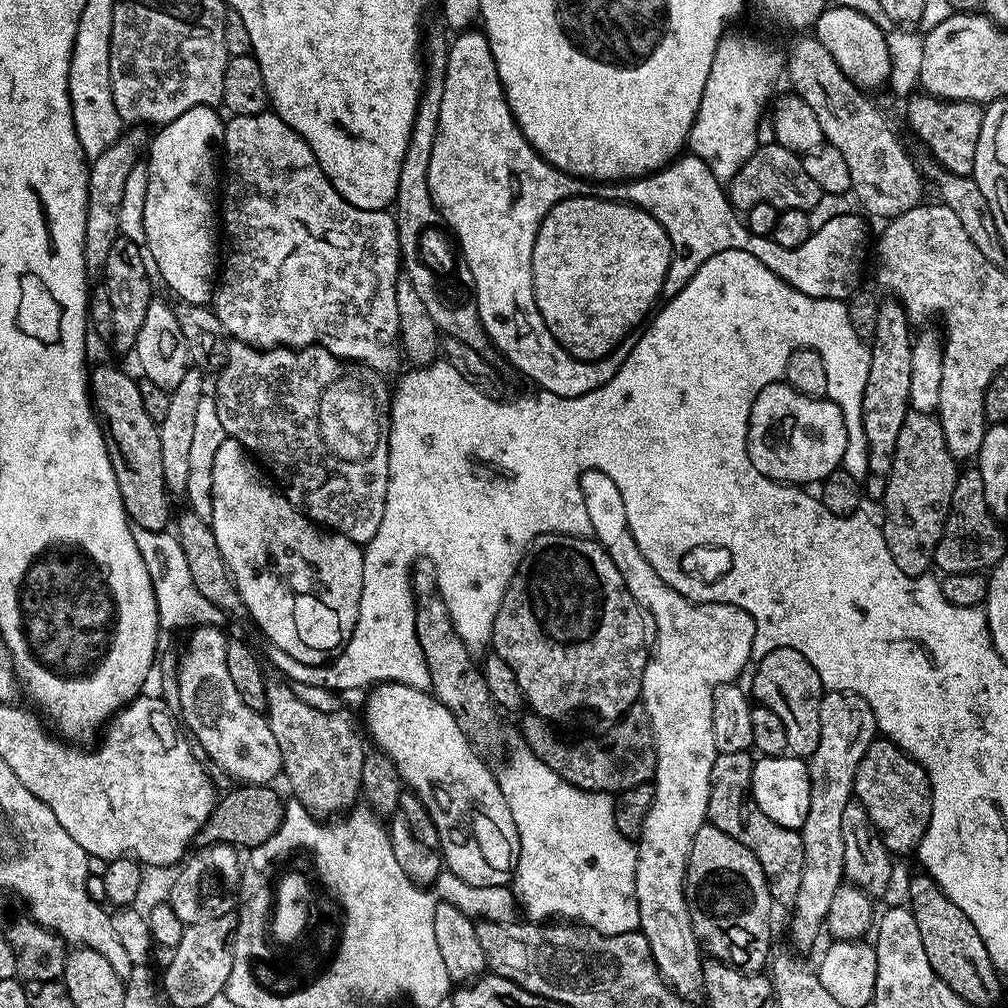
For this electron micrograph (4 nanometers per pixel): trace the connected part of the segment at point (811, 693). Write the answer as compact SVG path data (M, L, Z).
M779 648L755 665L750 696L757 705L774 710L786 726L788 752L801 758L810 758L818 746L820 737L820 703L826 691L818 670L798 654L793 648Z

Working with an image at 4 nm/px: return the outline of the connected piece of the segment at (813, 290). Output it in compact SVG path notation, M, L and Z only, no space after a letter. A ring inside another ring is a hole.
M844 212L841 216L832 216L824 225L817 227L810 238L806 238L806 242L802 242L802 246L797 248L787 248L786 246L778 246L778 242L774 242L771 235L759 236L757 232L749 231L748 242L746 245L746 251L752 256L756 256L762 262L762 266L766 266L774 274L778 274L778 278L782 278L788 285L794 290L798 290L802 294L806 294L810 298L822 298L823 300L843 300L847 301L848 297L853 292L857 291L858 285L856 284L860 280L860 271L864 268L864 251L870 248L870 240L868 244L868 224L860 216L855 216L852 212Z

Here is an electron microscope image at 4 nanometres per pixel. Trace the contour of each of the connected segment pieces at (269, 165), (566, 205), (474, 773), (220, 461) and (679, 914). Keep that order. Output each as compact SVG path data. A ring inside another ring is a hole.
M265 110L257 114L257 116L232 116L225 123L224 138L222 141L223 155L228 155L228 181L222 184L222 232L228 235L228 257L223 257L222 271L218 276L218 283L214 288L214 311L218 319L222 322L225 333L232 340L241 340L243 344L253 344L256 348L325 348L330 350L330 354L334 354L339 360L350 360L357 364L364 364L368 368L381 374L389 374L395 370L399 364L402 364L402 352L398 347L400 339L400 327L398 326L398 302L394 302L394 294L396 293L396 283L402 275L402 261L400 258L400 243L398 242L398 230L396 229L396 218L391 211L381 210L362 210L358 206L354 206L350 202L346 202L346 198L342 198L342 194L338 194L338 190L334 190L334 186L326 178L326 174L322 170L322 166L318 162L318 158L314 154L314 150L310 150L310 146L302 139L298 133L290 126L286 126L286 122L282 122L282 118L273 114L271 111Z
M591 194L582 196L571 196L560 200L547 212L539 226L539 232L535 236L534 254L531 256L532 285L534 286L535 304L542 314L543 321L546 322L547 329L554 334L558 343L563 345L565 350L572 357L581 360L584 356L593 356L595 360L600 360L608 356L621 343L629 337L628 333L636 324L640 323L642 318L649 315L649 308L654 300L658 300L661 295L662 282L666 278L666 270L669 269L670 258L672 257L672 243L665 228L649 212L643 211L636 205L629 204L627 201L621 201L614 198L606 200L596 198Z
M385 682L375 685L367 695L368 694L368 701L364 704L364 720L362 716L363 727L366 729L366 732L366 727L368 727L369 733L367 732L367 735L370 737L370 740L370 735L372 735L372 740L374 742L372 744L393 760L393 764L397 767L397 772L403 783L407 785L411 791L416 792L418 798L422 798L422 806L426 806L426 810L430 810L430 818L434 818L434 826L438 826L438 838L440 839L439 851L442 853L442 860L446 865L447 871L453 872L458 878L462 878L474 886L511 885L512 878L516 874L518 858L520 857L518 830L514 826L514 818L510 818L510 806L506 806L506 798L500 789L500 781L497 773L495 771L491 772L491 770L488 769L487 762L480 757L483 755L474 747L468 733L462 730L462 726L457 722L454 713L450 711L443 702L436 699L431 691L423 688L415 688L414 686L406 686L405 684Z
M225 438L222 446L218 446L218 454L214 454L214 482L212 483L212 518L211 526L214 530L214 538L218 538L218 550L222 550L222 558L226 558L226 566L230 566L230 574L240 591L240 597L244 603L244 612L252 615L252 620L264 631L264 636L276 648L281 648L283 655L290 658L298 658L307 666L324 666L329 663L346 646L350 634L356 625L360 599L362 598L362 562L364 561L364 550L359 544L355 544L350 538L346 538L340 532L333 532L314 521L309 520L300 509L292 505L271 483L264 484L260 477L262 468L250 455L243 444L237 440Z
M587 468L580 476L580 489L586 502L586 514L590 514L591 535L610 554L630 594L650 617L654 625L654 636L656 632L656 645L651 645L640 691L640 700L650 718L656 747L656 774L654 802L650 806L650 814L646 814L636 849L639 931L650 942L650 954L667 987L680 996L692 996L695 992L697 995L704 987L704 960L700 941L696 939L690 922L688 903L684 900L684 875L688 869L688 855L694 834L698 834L708 818L710 770L718 755L714 746L714 694L723 684L733 683L737 679L736 675L747 666L748 660L753 659L752 647L756 631L745 623L738 606L690 602L687 596L678 594L678 590L671 588L659 576L634 542L628 525L628 505L624 503L620 488L609 476L596 468Z

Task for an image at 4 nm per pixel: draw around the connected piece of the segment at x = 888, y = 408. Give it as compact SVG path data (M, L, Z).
M885 299L878 310L878 330L870 342L870 374L866 374L866 390L862 394L862 430L868 451L868 474L862 488L876 502L883 501L894 462L894 446L898 446L898 430L902 430L902 422L910 411L910 354L914 341L911 330L908 315L900 301Z

